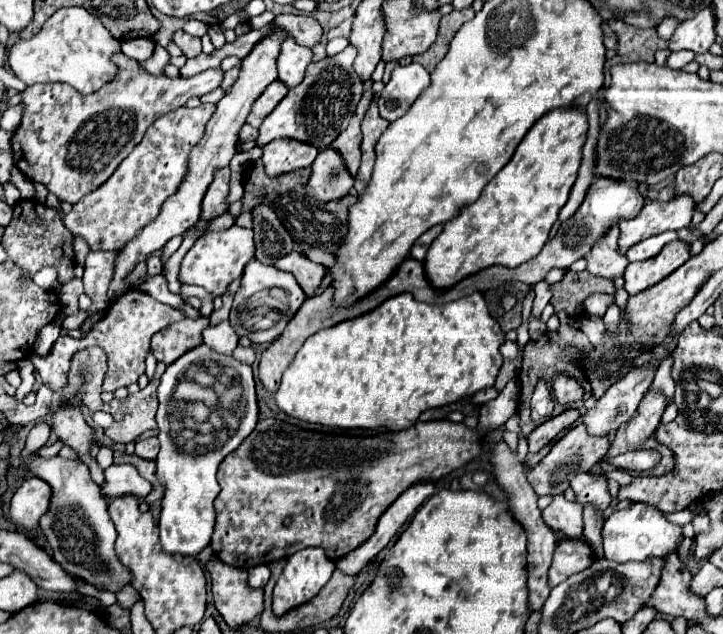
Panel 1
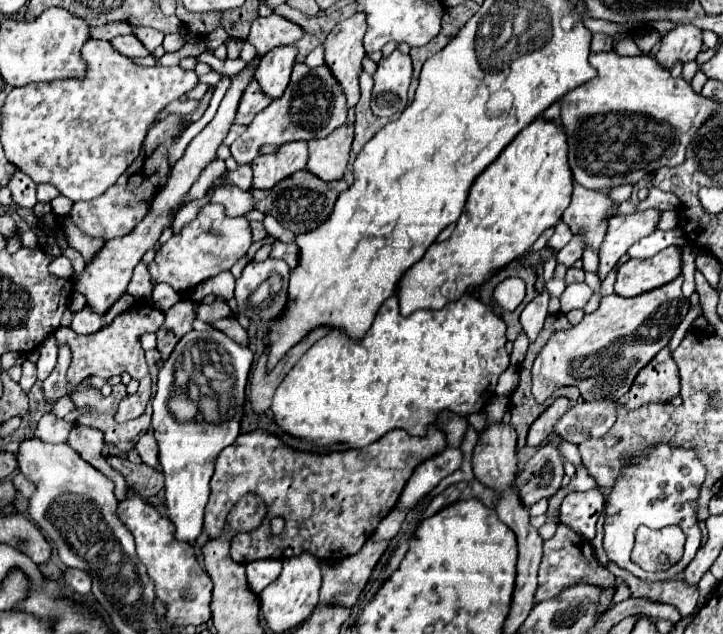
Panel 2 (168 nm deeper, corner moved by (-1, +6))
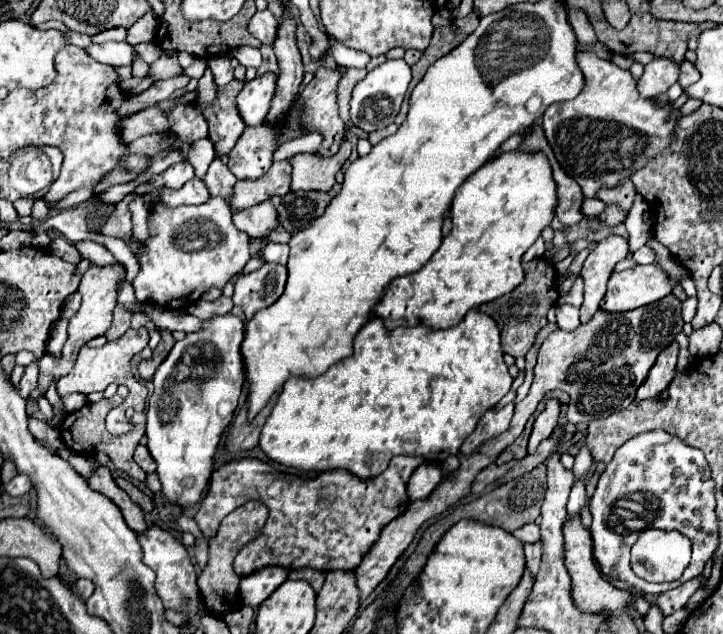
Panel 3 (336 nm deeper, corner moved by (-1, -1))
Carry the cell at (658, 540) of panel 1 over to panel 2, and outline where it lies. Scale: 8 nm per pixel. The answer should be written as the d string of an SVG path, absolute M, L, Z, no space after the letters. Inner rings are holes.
M658 445L652 449L652 453L646 459L632 459L624 465L624 471L618 475L616 485L612 487L612 493L606 501L606 521L604 521L604 551L610 561L614 561L618 567L628 569L640 579L646 581L668 581L676 577L676 573L684 571L686 565L694 559L698 547L700 547L700 529L696 519L696 499L698 499L698 487L704 481L706 469L700 463L700 459L694 455L694 451L678 449L670 445ZM640 525L650 527L666 527L666 525L678 525L684 535L684 555L680 563L674 563L672 567L664 571L644 571L640 565L632 563L630 551L634 543L634 533Z

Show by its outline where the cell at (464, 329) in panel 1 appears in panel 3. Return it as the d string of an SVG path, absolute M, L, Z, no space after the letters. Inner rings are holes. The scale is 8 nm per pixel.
M470 310L456 326L450 326L446 330L432 330L428 326L386 330L380 318L372 318L356 334L356 338L354 338L354 354L350 358L336 362L334 366L330 366L318 378L308 380L308 378L296 378L294 376L294 378L290 378L284 384L284 390L278 396L276 408L272 408L272 412L270 412L268 420L266 420L266 426L262 428L260 448L262 448L262 452L270 460L274 460L278 464L284 464L284 466L292 466L292 468L298 468L298 470L304 470L304 472L326 472L326 470L342 468L342 470L352 472L360 480L376 478L378 474L382 474L388 468L390 458L394 458L398 454L404 454L404 456L424 456L426 460L440 464L448 456L460 452L460 446L462 446L464 438L468 434L472 434L472 430L476 428L476 424L478 424L480 416L484 414L484 410L488 410L490 406L496 406L504 398L504 394L510 390L512 378L508 374L508 366L504 364L502 356L504 354L502 354L502 346L500 346L500 330L498 330L496 322L490 316L486 316L486 314L478 312L478 310Z

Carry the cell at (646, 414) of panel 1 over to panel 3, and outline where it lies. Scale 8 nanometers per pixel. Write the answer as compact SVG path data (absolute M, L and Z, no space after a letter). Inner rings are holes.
M672 342L668 348L660 352L660 358L656 358L656 364L652 366L652 374L642 382L640 390L636 392L636 400L642 402L646 398L660 396L672 382L674 370L676 370L676 358L678 358L678 342Z

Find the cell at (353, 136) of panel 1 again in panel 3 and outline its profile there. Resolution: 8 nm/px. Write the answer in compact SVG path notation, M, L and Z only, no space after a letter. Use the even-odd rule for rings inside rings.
M346 140L338 154L330 158L322 158L316 154L296 154L290 158L292 166L292 184L290 190L322 190L328 192L334 186L334 176L342 168L342 164L350 158L352 146Z

